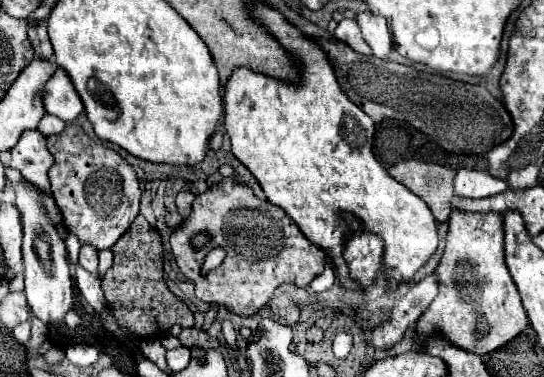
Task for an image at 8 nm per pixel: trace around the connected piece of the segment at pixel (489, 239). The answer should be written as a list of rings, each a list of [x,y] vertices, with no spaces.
[[[452,211],[448,223],[450,229],[446,239],[446,251],[440,265],[434,271],[440,277],[440,291],[436,301],[430,303],[426,313],[422,313],[422,317],[418,319],[416,331],[422,337],[438,331],[454,345],[478,355],[486,355],[506,345],[510,339],[518,337],[528,327],[528,315],[520,303],[516,283],[504,261],[504,219],[502,215],[494,215],[494,213],[484,215],[484,213]]]

